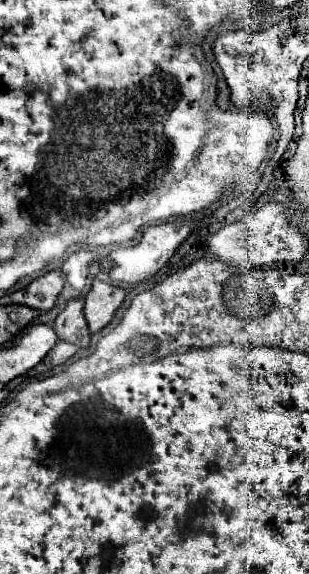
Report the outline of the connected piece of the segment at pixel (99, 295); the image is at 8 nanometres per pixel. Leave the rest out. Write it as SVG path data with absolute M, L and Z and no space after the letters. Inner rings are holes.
M95 281L91 291L85 297L83 313L89 325L91 333L101 331L113 317L113 313L119 309L119 305L125 299L125 291L119 287L113 287L109 283Z

